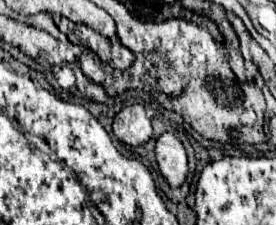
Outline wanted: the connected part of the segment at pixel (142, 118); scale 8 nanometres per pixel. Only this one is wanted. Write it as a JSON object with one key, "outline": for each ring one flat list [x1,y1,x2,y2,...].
{"outline":[[134,103,134,105,124,107,114,117,112,129,114,129,114,135,122,143,132,145,132,147,144,145,152,137,152,123,150,123,150,119,146,115,144,105,140,105,140,103]]}

